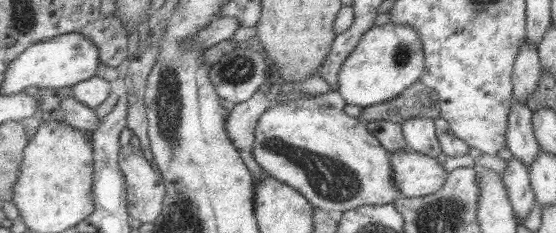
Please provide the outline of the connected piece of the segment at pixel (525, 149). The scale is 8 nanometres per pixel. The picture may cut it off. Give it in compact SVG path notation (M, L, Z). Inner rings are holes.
M513 102L509 109L506 131L507 147L511 150L512 156L520 159L528 168L540 153L540 145L534 136L532 116L533 111L527 104Z

